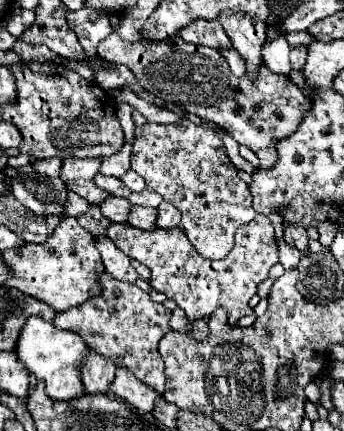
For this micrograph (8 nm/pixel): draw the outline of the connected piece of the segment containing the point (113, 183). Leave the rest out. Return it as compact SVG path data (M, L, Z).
M96 175L94 177L94 183L100 187L100 189L104 189L104 191L108 191L110 195L116 195L116 197L128 197L132 191L128 191L128 187L124 187L124 183L120 183L120 179L118 177L106 177L106 175Z

